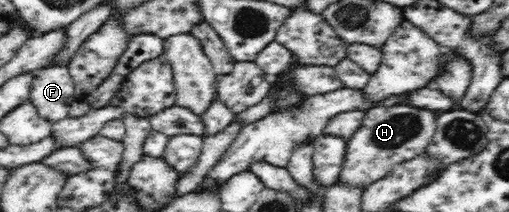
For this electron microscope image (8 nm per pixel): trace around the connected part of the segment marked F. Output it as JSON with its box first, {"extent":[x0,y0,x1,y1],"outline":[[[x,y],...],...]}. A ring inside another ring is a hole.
{"extent":[28,65,77,123],"outline":[[[51,65],[36,70],[28,100],[33,103],[33,106],[36,106],[41,118],[46,118],[52,123],[69,117],[70,106],[77,99],[74,96],[74,80],[69,73],[68,67]]]}

